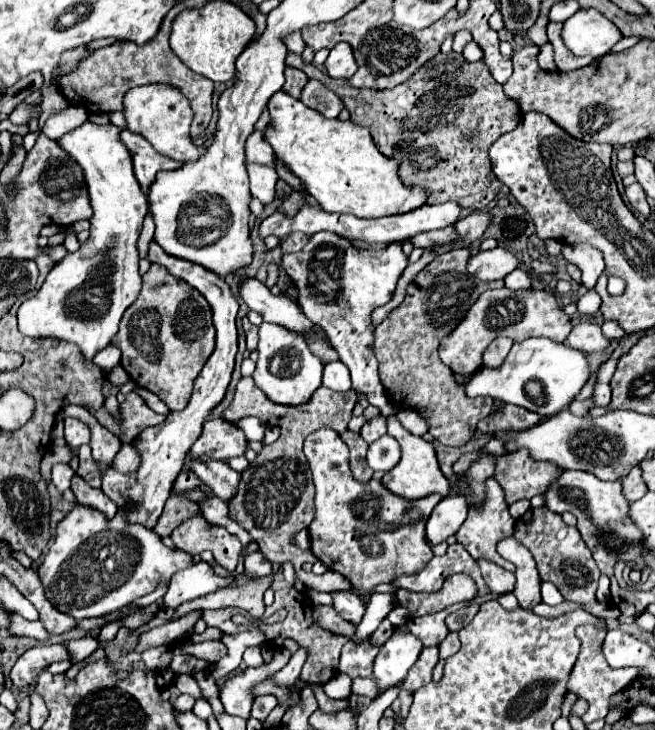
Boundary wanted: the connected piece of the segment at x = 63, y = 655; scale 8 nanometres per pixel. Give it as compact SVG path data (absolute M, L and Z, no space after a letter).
M58 643L58 645L32 647L16 661L16 665L10 671L10 679L16 687L30 685L48 667L48 663L54 661L72 661L72 655L66 649L66 645Z

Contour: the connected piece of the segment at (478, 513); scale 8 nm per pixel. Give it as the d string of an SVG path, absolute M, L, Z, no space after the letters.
M490 477L490 481L484 481L484 485L488 487L486 489L486 497L482 503L472 503L470 509L468 509L468 519L462 523L462 527L458 529L456 533L456 539L466 547L466 551L474 557L474 559L488 559L508 571L516 571L516 565L506 561L498 551L496 551L496 545L514 535L514 519L512 515L508 513L508 505L504 501L504 495L502 495L502 487L496 483L494 477Z

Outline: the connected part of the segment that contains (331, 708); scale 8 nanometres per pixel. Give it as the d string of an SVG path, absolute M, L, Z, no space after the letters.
M315 687L314 694L318 702L318 709L326 713L335 713L341 710L349 709L348 699L333 700L326 696L322 687Z

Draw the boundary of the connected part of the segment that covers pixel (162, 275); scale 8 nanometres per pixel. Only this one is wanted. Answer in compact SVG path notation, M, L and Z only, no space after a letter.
M154 263L148 269L148 273L142 275L142 291L138 299L124 311L124 317L120 321L120 331L112 339L112 345L122 351L122 367L126 369L126 373L136 385L156 393L170 407L170 411L184 409L192 397L194 379L198 377L210 353L214 351L212 309L208 301L194 287L174 277L170 271L166 271L166 267Z

